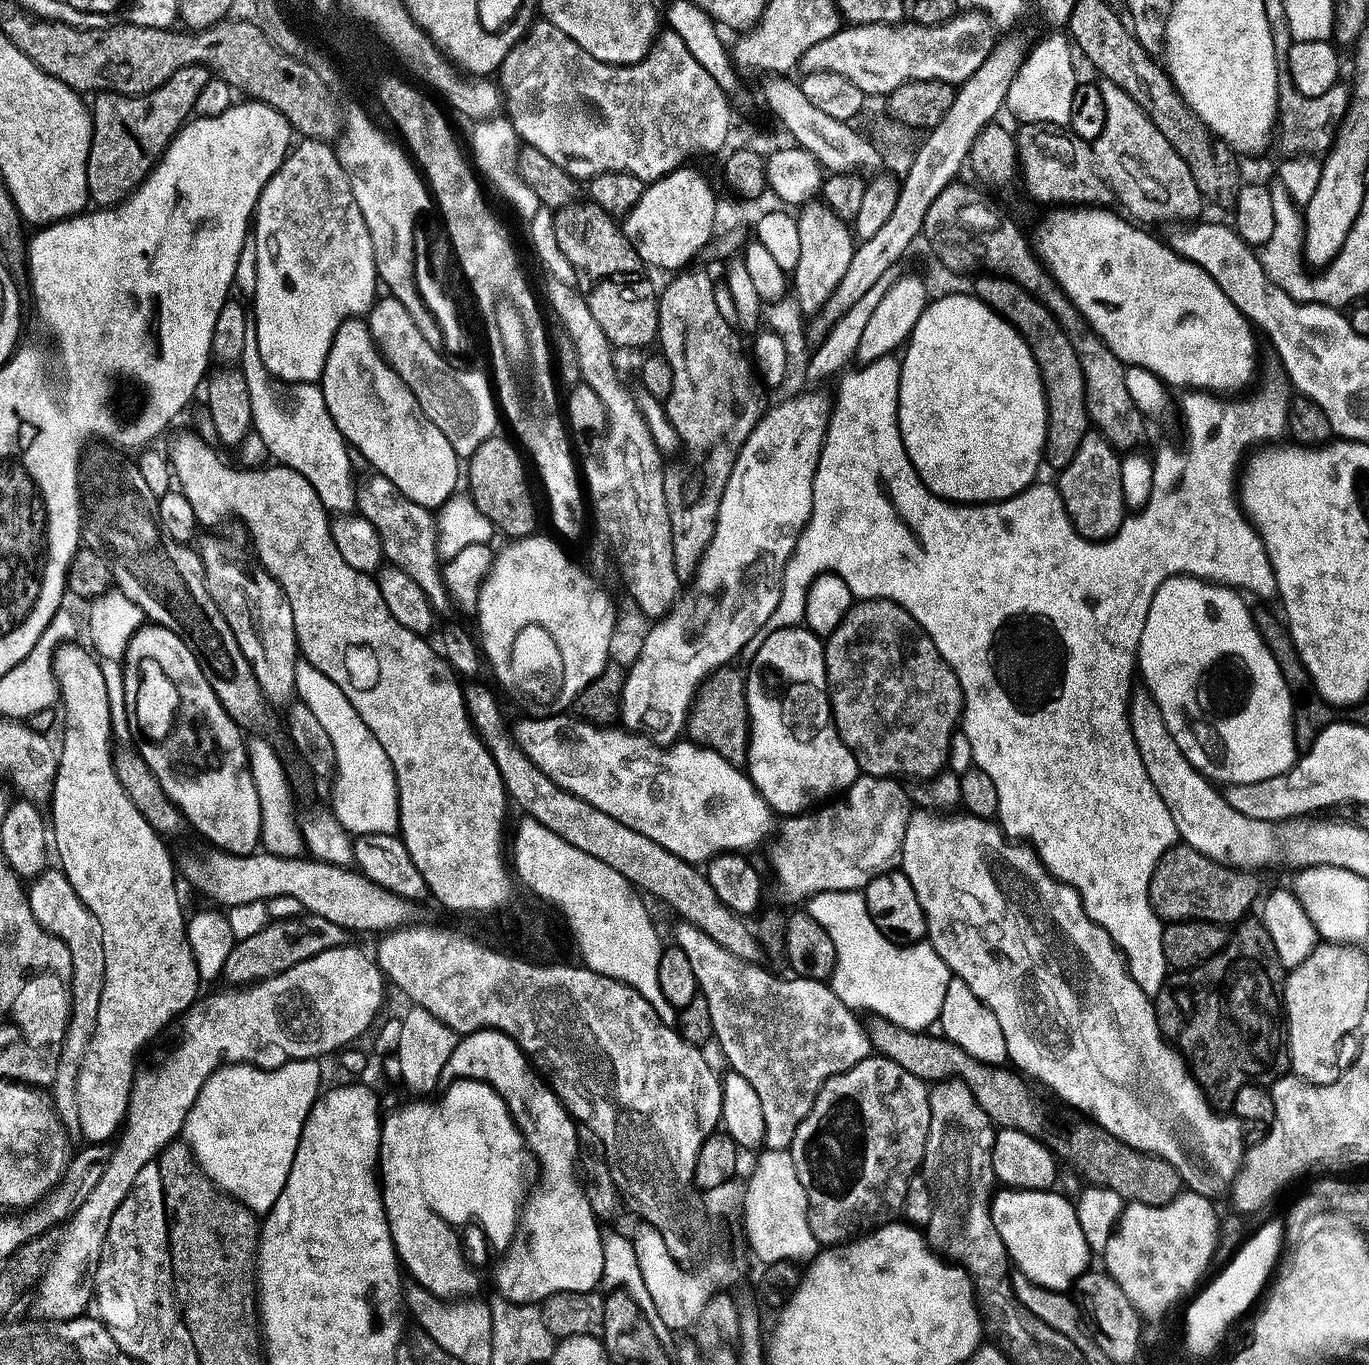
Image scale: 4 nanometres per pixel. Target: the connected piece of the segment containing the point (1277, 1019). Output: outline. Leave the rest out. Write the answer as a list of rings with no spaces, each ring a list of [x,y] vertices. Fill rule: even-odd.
[[[1253,918],[1245,919],[1243,923],[1231,933],[1228,945],[1226,945],[1213,960],[1206,962],[1201,968],[1193,968],[1191,972],[1177,971],[1175,974],[1169,975],[1168,981],[1164,983],[1162,990],[1154,998],[1156,1017],[1160,1023],[1160,1028],[1164,1031],[1165,1037],[1175,1045],[1180,1055],[1187,1060],[1194,1079],[1198,1081],[1201,1088],[1204,1089],[1204,1095],[1220,1110],[1231,1109],[1236,1103],[1236,1095],[1238,1095],[1242,1089],[1249,1086],[1264,1086],[1269,1082],[1275,1082],[1279,1080],[1281,1076],[1285,1075],[1290,1068],[1290,1057],[1286,1047],[1286,1013],[1282,1007],[1286,969],[1284,965],[1280,963],[1278,950],[1274,946],[1274,938],[1270,938],[1268,927],[1259,919],[1252,919]]]

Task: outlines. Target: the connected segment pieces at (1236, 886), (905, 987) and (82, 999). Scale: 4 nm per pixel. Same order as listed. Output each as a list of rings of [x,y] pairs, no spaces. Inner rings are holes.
[[[1178,844],[1161,858],[1155,873],[1151,878],[1150,898],[1151,908],[1155,914],[1166,924],[1181,924],[1190,920],[1202,920],[1217,924],[1220,927],[1233,927],[1239,925],[1251,912],[1250,908],[1255,904],[1260,894],[1260,884],[1255,873],[1226,867],[1224,864],[1216,863],[1204,855],[1198,855],[1191,847]]]
[[[827,892],[818,894],[807,901],[806,911],[822,926],[826,926],[826,934],[834,938],[836,951],[836,969],[830,981],[834,994],[853,1012],[873,1012],[873,1017],[888,1020],[899,1028],[911,1032],[927,1032],[928,1027],[942,1014],[942,1006],[946,1003],[946,990],[950,990],[950,982],[954,979],[952,971],[942,962],[934,946],[927,942],[901,946],[886,939],[874,926],[870,918],[868,903],[864,892]]]
[[[45,871],[35,878],[27,889],[28,901],[34,910],[34,918],[48,931],[57,936],[70,950],[70,1023],[66,1028],[64,1055],[60,1057],[60,1069],[56,1075],[54,1091],[50,1099],[55,1105],[61,1122],[70,1137],[80,1136],[80,1115],[78,1114],[78,1078],[84,1065],[84,1056],[92,1043],[92,1036],[98,1026],[98,1010],[102,1006],[102,990],[106,986],[106,950],[104,935],[98,918],[78,898],[74,886],[70,886],[63,871]]]

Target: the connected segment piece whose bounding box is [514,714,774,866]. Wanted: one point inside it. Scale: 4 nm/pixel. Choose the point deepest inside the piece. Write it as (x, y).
(691, 801)

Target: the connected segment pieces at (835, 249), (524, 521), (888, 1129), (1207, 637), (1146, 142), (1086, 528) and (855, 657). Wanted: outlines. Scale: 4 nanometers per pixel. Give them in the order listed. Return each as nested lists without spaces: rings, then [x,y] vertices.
[[[824,202],[804,204],[798,212],[797,226],[801,258],[794,273],[794,299],[801,304],[805,317],[812,318],[823,311],[831,296],[842,286],[858,244],[853,229]]]
[[[503,434],[491,436],[486,442],[482,442],[478,454],[467,461],[466,488],[468,484],[473,503],[496,530],[501,533],[504,531],[510,536],[508,538],[529,537],[537,531],[536,500],[532,497],[531,486],[528,485],[529,465],[521,449],[512,440],[511,442]]]
[[[876,1054],[861,1064],[855,1064],[849,1072],[840,1072],[834,1078],[830,1078],[822,1086],[810,1114],[798,1126],[798,1134],[794,1134],[794,1142],[791,1146],[794,1158],[794,1170],[798,1170],[798,1182],[802,1182],[802,1190],[806,1190],[808,1199],[808,1217],[810,1226],[814,1230],[814,1238],[821,1246],[843,1246],[851,1244],[853,1240],[859,1240],[879,1228],[885,1228],[887,1224],[895,1224],[901,1219],[906,1194],[910,1190],[910,1182],[915,1179],[917,1172],[921,1169],[926,1154],[926,1142],[930,1138],[930,1098],[929,1085],[923,1080],[914,1078],[914,1074],[902,1070],[898,1062],[886,1060],[883,1056]]]
[[[1175,576],[1174,579],[1168,579],[1162,589],[1158,590],[1158,594],[1155,595],[1154,602],[1150,606],[1150,614],[1146,618],[1146,630],[1142,634],[1138,657],[1138,672],[1141,677],[1144,675],[1143,687],[1152,693],[1154,702],[1158,706],[1158,710],[1162,712],[1162,718],[1174,738],[1174,742],[1178,744],[1178,750],[1182,750],[1182,754],[1193,764],[1196,771],[1220,786],[1253,784],[1254,782],[1266,782],[1270,778],[1278,778],[1291,770],[1298,759],[1293,720],[1293,689],[1288,687],[1278,662],[1274,662],[1270,650],[1260,637],[1260,632],[1256,629],[1253,609],[1248,609],[1240,596],[1243,595],[1239,591],[1225,588],[1223,585],[1209,584],[1207,580],[1194,579],[1192,576]]]
[[[1107,82],[1099,87],[1106,102],[1106,130],[1102,130],[1094,142],[1096,165],[1107,187],[1112,188],[1115,203],[1121,204],[1133,221],[1144,226],[1176,226],[1181,222],[1199,221],[1206,201],[1198,190],[1198,182],[1194,182],[1194,174],[1190,174],[1190,166],[1186,166],[1178,150],[1166,142],[1162,130],[1142,114],[1138,102],[1134,102],[1126,90]]]
[[[1092,430],[1086,438],[1082,438],[1082,446],[1078,454],[1074,454],[1074,462],[1070,462],[1070,466],[1066,466],[1059,473],[1060,497],[1072,525],[1082,538],[1107,542],[1122,530],[1126,519],[1126,505],[1121,461],[1121,455],[1116,447],[1100,432]]]
[[[865,600],[853,603],[852,608],[838,628],[834,630],[832,636],[827,637],[824,645],[824,657],[828,675],[828,697],[832,700],[832,717],[836,723],[840,740],[848,747],[850,754],[854,754],[863,775],[883,780],[909,776],[912,782],[927,782],[939,776],[949,767],[948,759],[952,756],[952,739],[958,736],[958,729],[961,727],[964,714],[962,686],[958,682],[958,674],[952,669],[950,662],[946,662],[946,658],[942,658],[942,654],[938,650],[938,646],[934,646],[930,634],[926,634],[926,630],[906,609],[889,600]]]

